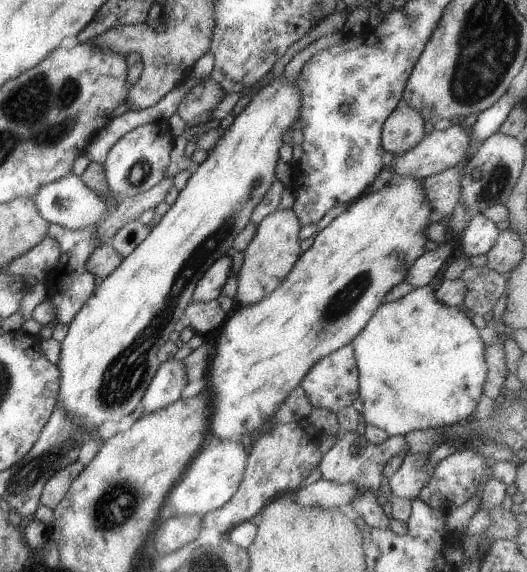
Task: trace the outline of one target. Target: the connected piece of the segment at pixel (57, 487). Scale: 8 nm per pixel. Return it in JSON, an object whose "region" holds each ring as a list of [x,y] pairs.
{"region":[[[76,460],[68,467],[54,474],[54,476],[44,484],[40,504],[54,511],[54,508],[56,508],[62,501],[62,498],[66,496],[66,492],[70,490],[74,478],[78,478],[78,474],[80,474],[84,468],[86,468],[86,464],[80,462],[80,460]]]}

